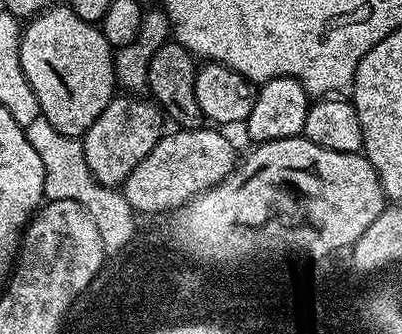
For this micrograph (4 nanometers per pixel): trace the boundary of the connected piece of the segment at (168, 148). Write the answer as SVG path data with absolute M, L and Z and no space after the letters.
M215 127L176 128L174 132L164 132L153 147L153 151L149 151L149 155L145 155L145 159L141 159L141 163L137 163L137 167L133 167L133 171L123 181L121 191L125 195L125 199L129 199L129 203L135 208L136 214L159 213L158 215L166 215L172 209L188 205L197 195L201 195L206 189L213 188L217 183L221 183L221 179L228 177L237 164L235 149L231 146L230 139L223 134L226 132Z

